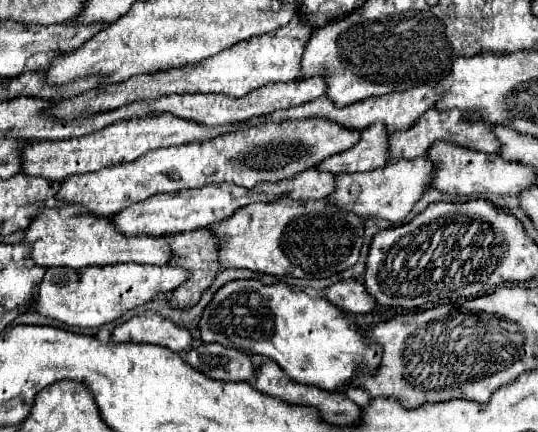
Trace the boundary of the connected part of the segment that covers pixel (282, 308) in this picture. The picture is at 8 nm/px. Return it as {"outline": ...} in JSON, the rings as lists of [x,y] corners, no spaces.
{"outline":[[[231,280],[225,286],[221,286],[207,308],[203,310],[199,318],[199,332],[203,334],[205,344],[219,342],[229,348],[237,348],[245,354],[259,354],[265,358],[275,360],[287,378],[299,382],[317,386],[323,390],[341,390],[349,380],[355,376],[355,372],[373,372],[379,366],[379,348],[363,344],[363,336],[357,332],[353,320],[345,316],[343,310],[335,308],[321,296],[307,296],[301,290],[293,290],[283,282],[265,286],[259,280]]]}

